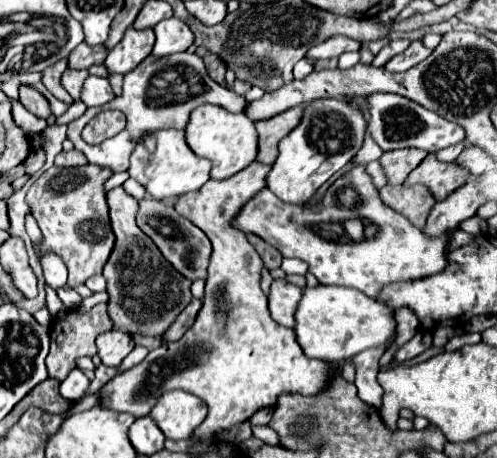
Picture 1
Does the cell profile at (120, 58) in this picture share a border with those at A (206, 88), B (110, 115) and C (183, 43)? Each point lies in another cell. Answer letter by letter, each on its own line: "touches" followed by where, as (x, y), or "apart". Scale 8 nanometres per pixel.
A: touches (138, 65)
B: apart
C: touches (154, 41)

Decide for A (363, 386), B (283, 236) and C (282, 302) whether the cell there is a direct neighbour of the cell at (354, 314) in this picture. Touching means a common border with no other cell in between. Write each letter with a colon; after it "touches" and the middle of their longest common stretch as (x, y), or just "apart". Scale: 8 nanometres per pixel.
A: touches (370, 348)
B: touches (352, 288)
C: touches (297, 308)

